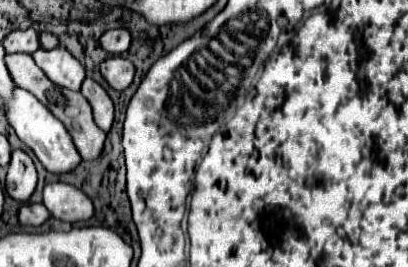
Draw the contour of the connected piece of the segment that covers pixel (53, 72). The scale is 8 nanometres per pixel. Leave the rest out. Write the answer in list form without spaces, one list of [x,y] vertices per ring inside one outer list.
[[[55,47],[49,51],[39,49],[33,53],[33,59],[55,85],[63,85],[71,91],[81,89],[81,83],[85,79],[85,69],[67,49],[63,47]]]

